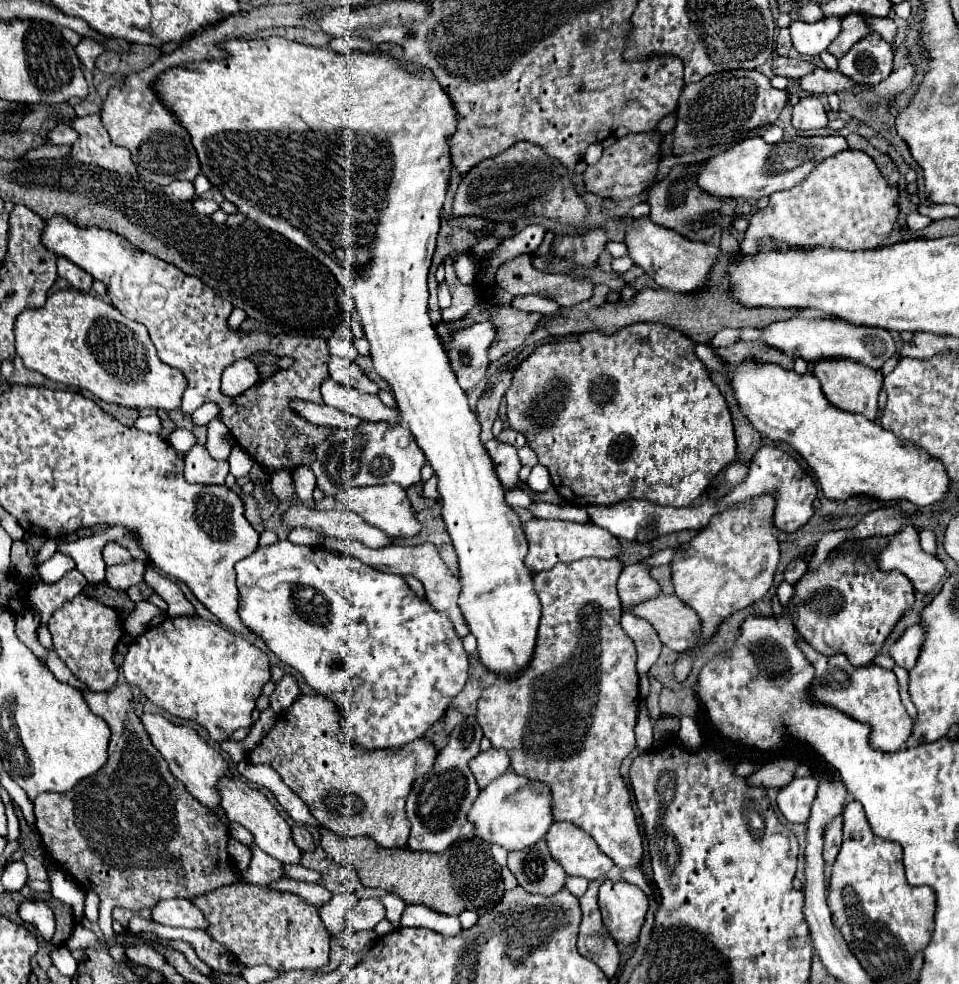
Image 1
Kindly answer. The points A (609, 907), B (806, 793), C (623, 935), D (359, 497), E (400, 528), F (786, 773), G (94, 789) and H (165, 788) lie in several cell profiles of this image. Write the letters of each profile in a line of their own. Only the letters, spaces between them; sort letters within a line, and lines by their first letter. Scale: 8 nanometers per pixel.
A C
B
D E
F
G H

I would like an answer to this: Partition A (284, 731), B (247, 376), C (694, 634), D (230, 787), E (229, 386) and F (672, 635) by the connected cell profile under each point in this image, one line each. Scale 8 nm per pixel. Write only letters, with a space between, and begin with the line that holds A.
A
B E
C F
D

